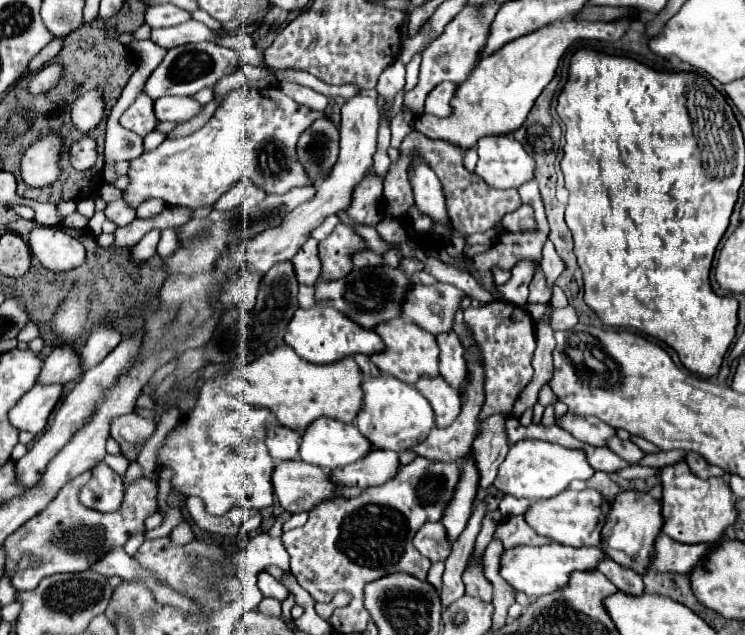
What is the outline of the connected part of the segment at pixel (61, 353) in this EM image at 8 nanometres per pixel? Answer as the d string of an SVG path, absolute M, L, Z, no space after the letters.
M64 344L52 350L52 354L44 360L42 370L38 374L38 384L66 384L70 380L78 380L82 374L82 364L78 352Z

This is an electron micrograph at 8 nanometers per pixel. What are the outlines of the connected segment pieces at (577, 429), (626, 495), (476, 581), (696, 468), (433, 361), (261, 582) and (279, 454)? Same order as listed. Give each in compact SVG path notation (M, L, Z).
M564 414L556 420L556 424L568 430L574 438L592 446L606 446L606 442L616 436L616 430L598 422L598 418L570 418L570 414Z
M622 492L614 498L614 510L610 510L610 518L602 528L602 548L622 568L646 574L652 562L654 542L662 534L662 524L662 506L658 500L644 492Z
M482 560L468 564L464 574L462 574L462 580L466 584L466 594L468 596L476 596L480 600L492 602L492 582L484 576Z
M686 452L686 464L698 478L712 478L712 476L724 476L724 470L718 466L708 464L700 454L696 452Z
M398 318L398 322L376 326L376 334L386 342L386 350L382 354L370 356L370 360L384 374L390 374L390 376L394 376L394 378L398 378L410 386L414 386L422 376L430 376L430 378L440 376L440 370L438 370L440 348L438 348L434 334L422 330L420 326L416 326L412 322L406 322L404 318Z
M268 572L258 574L258 588L262 590L264 596L278 596L282 600L286 596L286 588L276 578L272 578Z
M274 424L268 430L266 446L270 450L270 456L276 462L284 462L284 460L294 460L298 456L300 440L302 440L300 432L290 430L286 426L280 426L280 424Z

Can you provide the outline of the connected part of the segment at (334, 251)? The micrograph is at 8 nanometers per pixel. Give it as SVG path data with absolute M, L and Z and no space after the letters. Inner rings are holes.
M344 224L340 226L342 230L334 228L334 232L318 246L318 252L320 252L318 256L322 262L322 272L320 272L322 280L336 280L346 276L352 270L350 256L366 248L362 238L356 232L350 228L344 230Z

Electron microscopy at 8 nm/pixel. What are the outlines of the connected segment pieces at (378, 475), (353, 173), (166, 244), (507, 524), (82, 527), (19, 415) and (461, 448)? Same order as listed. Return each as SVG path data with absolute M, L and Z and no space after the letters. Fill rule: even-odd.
M372 450L366 458L346 466L346 470L332 470L334 482L342 486L378 486L392 480L400 470L398 454L392 450Z
M354 96L342 106L342 124L340 124L340 158L324 182L318 184L316 194L298 206L294 212L286 216L286 222L282 226L274 226L266 232L262 232L250 246L244 250L244 260L254 266L254 270L268 272L274 264L278 262L288 262L294 258L294 254L300 250L300 246L310 238L310 232L320 226L320 222L330 216L346 210L352 202L352 192L354 188L370 174L372 168L372 156L376 154L376 144L378 144L378 120L380 120L380 110L374 98L366 96Z
M166 228L166 230L162 230L162 238L160 238L160 244L158 244L158 254L160 254L162 258L168 258L176 248L178 248L176 228Z
M524 514L520 516L510 516L504 518L496 524L494 538L502 542L504 548L516 548L516 546L544 546L550 544L552 540L546 536L536 534L528 522L524 520Z
M86 470L76 478L72 478L70 482L66 482L58 492L58 496L40 514L30 518L24 526L20 526L14 534L6 538L4 574L10 578L16 592L34 590L34 586L38 586L42 578L58 572L82 572L90 568L90 564L98 560L102 554L106 554L108 550L124 546L130 534L144 532L146 516L158 510L156 482L148 478L140 478L134 484L126 484L122 510L112 514L94 512L78 502L78 490L82 484L90 480L90 476L92 472Z
M34 386L10 410L8 418L16 430L40 434L46 428L48 416L62 396L62 386Z
M454 322L454 332L458 334L462 346L464 346L464 358L468 364L468 384L466 390L462 392L462 408L458 418L454 420L454 426L448 426L446 430L432 430L430 438L426 438L426 442L422 442L422 446L414 446L414 450L428 460L436 460L436 462L456 462L460 458L464 458L470 450L472 450L472 440L478 434L478 426L480 426L480 410L484 406L484 362L482 362L482 354L470 334L470 328L464 322Z

